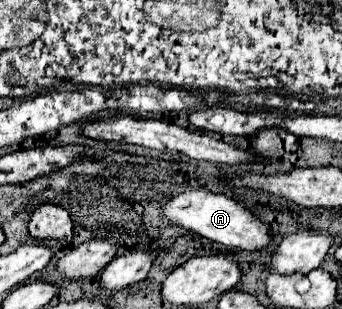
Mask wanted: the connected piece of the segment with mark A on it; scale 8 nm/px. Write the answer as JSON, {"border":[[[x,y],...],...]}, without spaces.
{"border":[[[186,190],[170,200],[164,202],[160,214],[172,224],[186,228],[198,236],[204,236],[212,242],[224,244],[228,248],[240,248],[240,250],[260,250],[270,244],[270,230],[268,226],[258,220],[250,210],[246,210],[242,204],[232,200],[224,194],[212,194],[206,190]]]}

